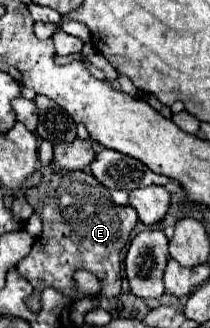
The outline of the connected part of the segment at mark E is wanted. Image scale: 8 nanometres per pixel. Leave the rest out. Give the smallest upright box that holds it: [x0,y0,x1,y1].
[18,162,138,300]

